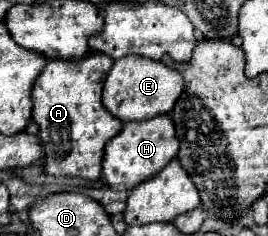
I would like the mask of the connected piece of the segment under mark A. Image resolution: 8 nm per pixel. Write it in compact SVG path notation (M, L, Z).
M88 54L80 62L50 60L38 76L32 90L32 118L40 128L38 140L44 148L44 174L78 176L92 182L102 176L104 144L124 126L102 104L104 76L108 76L112 64L114 60L104 54Z

